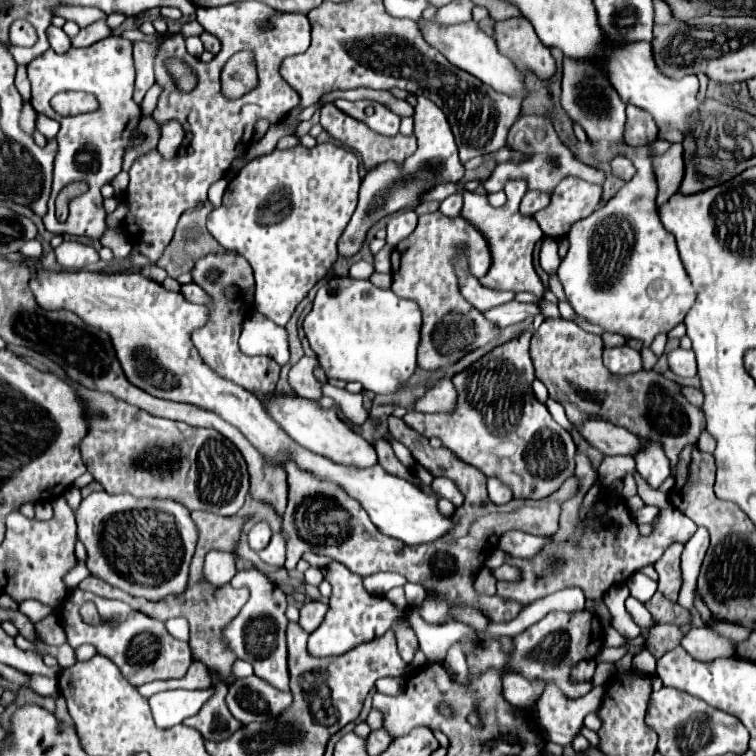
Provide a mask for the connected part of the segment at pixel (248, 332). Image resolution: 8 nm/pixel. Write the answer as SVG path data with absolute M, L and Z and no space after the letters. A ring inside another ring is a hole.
M252 311L242 327L240 351L244 355L268 355L278 365L286 365L290 359L286 329L266 319L262 313Z

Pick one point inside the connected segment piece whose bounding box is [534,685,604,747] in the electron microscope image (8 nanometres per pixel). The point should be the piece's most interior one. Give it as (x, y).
(559, 719)

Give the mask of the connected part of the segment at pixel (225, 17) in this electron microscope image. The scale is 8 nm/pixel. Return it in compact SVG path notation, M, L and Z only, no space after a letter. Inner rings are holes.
M258 1L230 3L214 9L198 7L196 14L204 30L222 41L222 51L210 63L204 63L186 51L182 35L176 33L160 39L154 57L156 83L160 83L162 93L158 97L158 105L152 117L172 117L174 121L180 121L182 127L186 127L186 135L190 137L186 149L180 151L170 161L162 159L158 151L150 151L138 157L138 161L128 172L129 184L124 193L124 201L128 203L124 229L132 239L138 237L136 239L138 253L146 255L152 263L156 263L162 257L164 249L172 241L178 217L186 209L202 203L208 195L208 187L220 177L224 177L230 163L238 157L236 147L246 127L248 127L248 143L250 143L252 127L258 119L270 119L272 123L278 123L292 109L300 105L300 95L296 95L296 91L292 91L288 83L280 77L280 63L292 53L300 53L306 47L310 47L310 27L306 15L282 13ZM242 49L256 51L260 83L242 99L228 101L220 93L220 71L224 63ZM166 57L180 57L196 71L198 85L194 91L182 93L176 89L174 81L170 79L168 71L162 65Z

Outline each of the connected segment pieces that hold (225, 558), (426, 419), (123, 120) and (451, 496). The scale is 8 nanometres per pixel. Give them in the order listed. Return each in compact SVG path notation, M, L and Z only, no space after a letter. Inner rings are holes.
M210 551L204 561L204 577L212 585L226 585L236 575L234 555L222 551Z
M530 331L498 345L452 377L458 393L452 413L410 411L404 421L424 437L440 437L458 459L506 483L516 499L544 499L574 471L576 445L532 393L534 367L528 355Z
M108 37L102 39L90 47L84 49L70 49L64 55L54 53L48 49L44 55L38 55L26 65L28 79L32 83L32 107L50 117L60 121L60 133L58 133L58 153L54 159L54 183L52 183L52 195L48 201L48 213L44 215L44 227L54 235L84 235L98 239L106 231L106 211L102 207L102 195L100 187L110 183L122 169L122 157L128 147L142 145L144 135L136 135L136 127L140 123L142 111L134 103L134 63L132 63L132 43L124 37ZM66 89L74 91L86 91L92 93L98 99L98 109L84 113L84 115L72 115L72 117L60 117L50 107L50 99ZM74 181L86 181L88 191L78 195L70 201L70 215L64 223L60 223L54 217L54 199L60 193L62 187Z
M436 477L434 483L432 483L432 489L438 497L444 497L448 501L452 501L456 507L460 507L464 503L464 497L460 493L460 489L456 487L456 483L448 477Z

